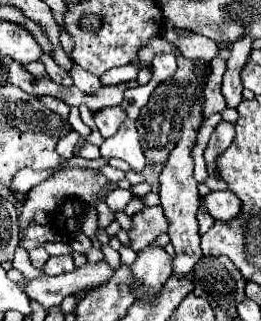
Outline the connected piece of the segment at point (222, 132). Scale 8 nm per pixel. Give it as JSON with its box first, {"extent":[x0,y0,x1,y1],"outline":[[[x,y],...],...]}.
{"extent":[205,121,235,177],"outline":[[[219,121],[211,139],[209,139],[209,145],[207,145],[207,151],[205,151],[205,161],[207,161],[207,171],[211,177],[219,177],[219,171],[217,171],[217,157],[231,145],[231,141],[235,139],[235,127],[233,123],[227,123],[227,121]]]}

